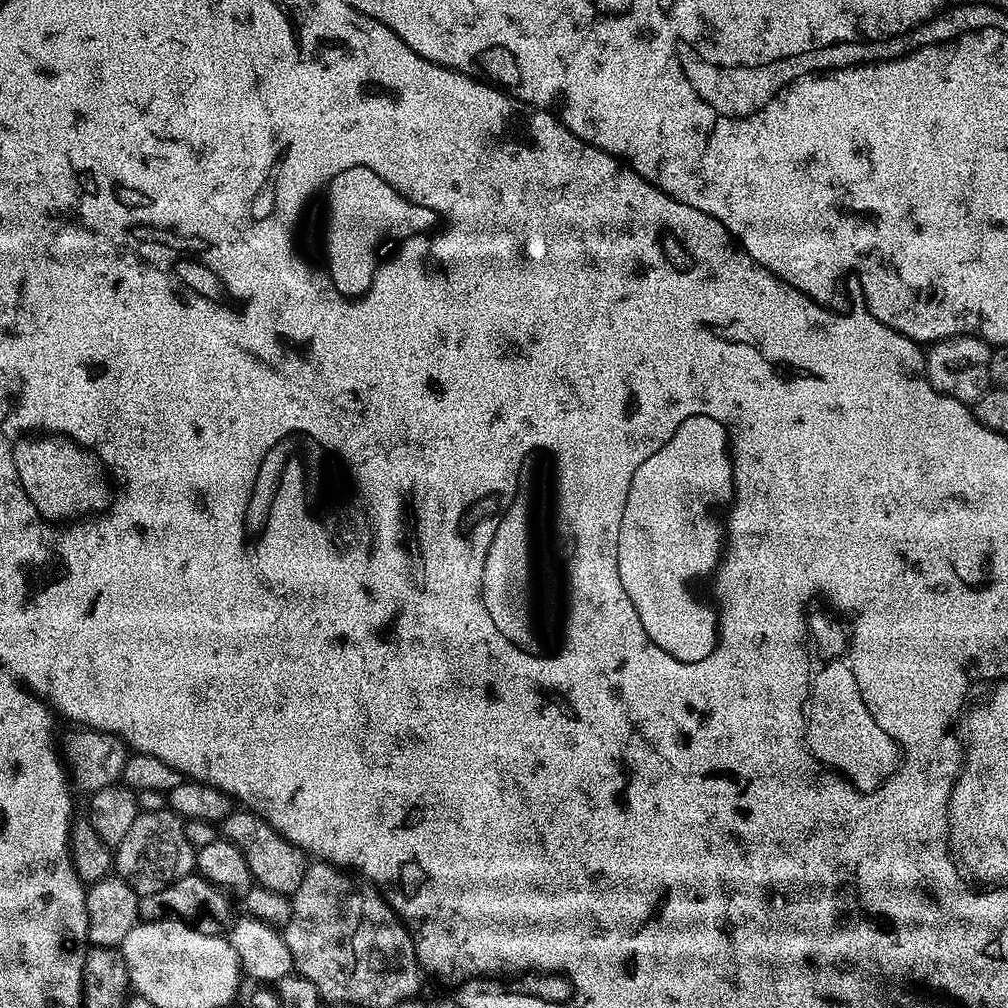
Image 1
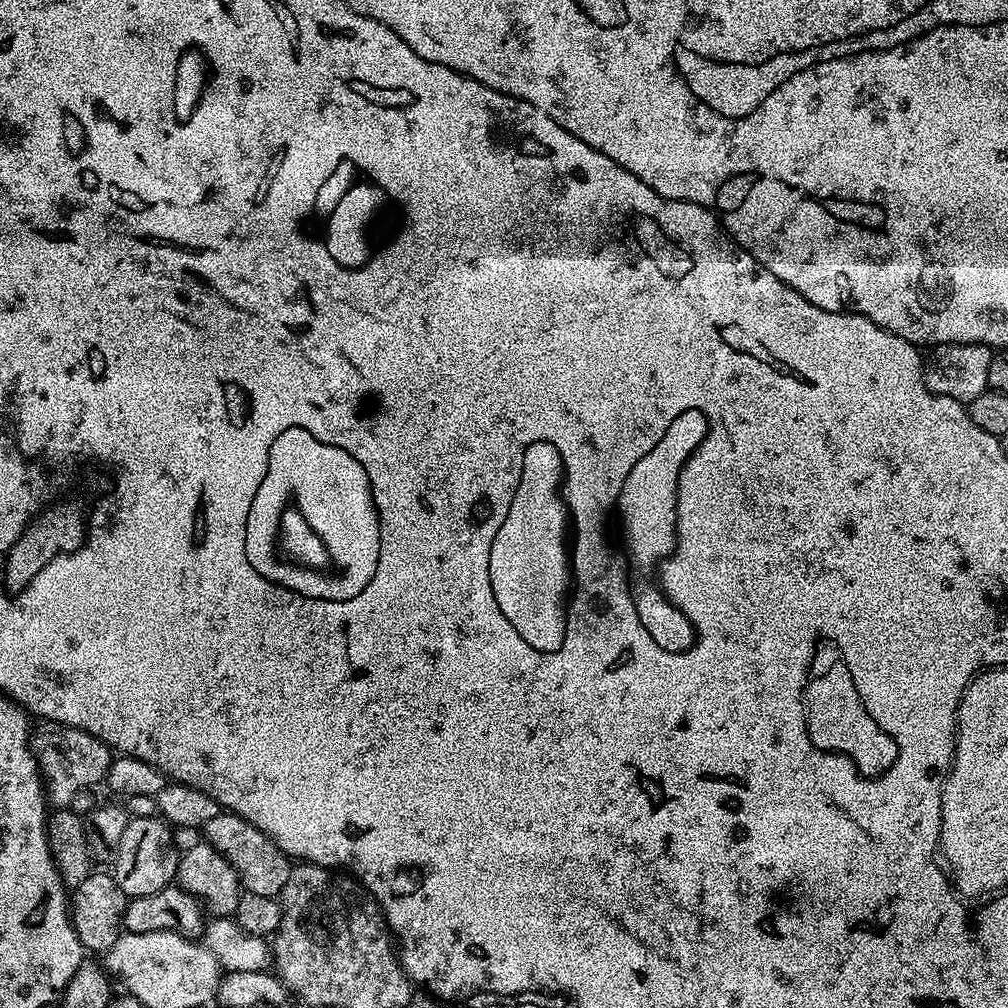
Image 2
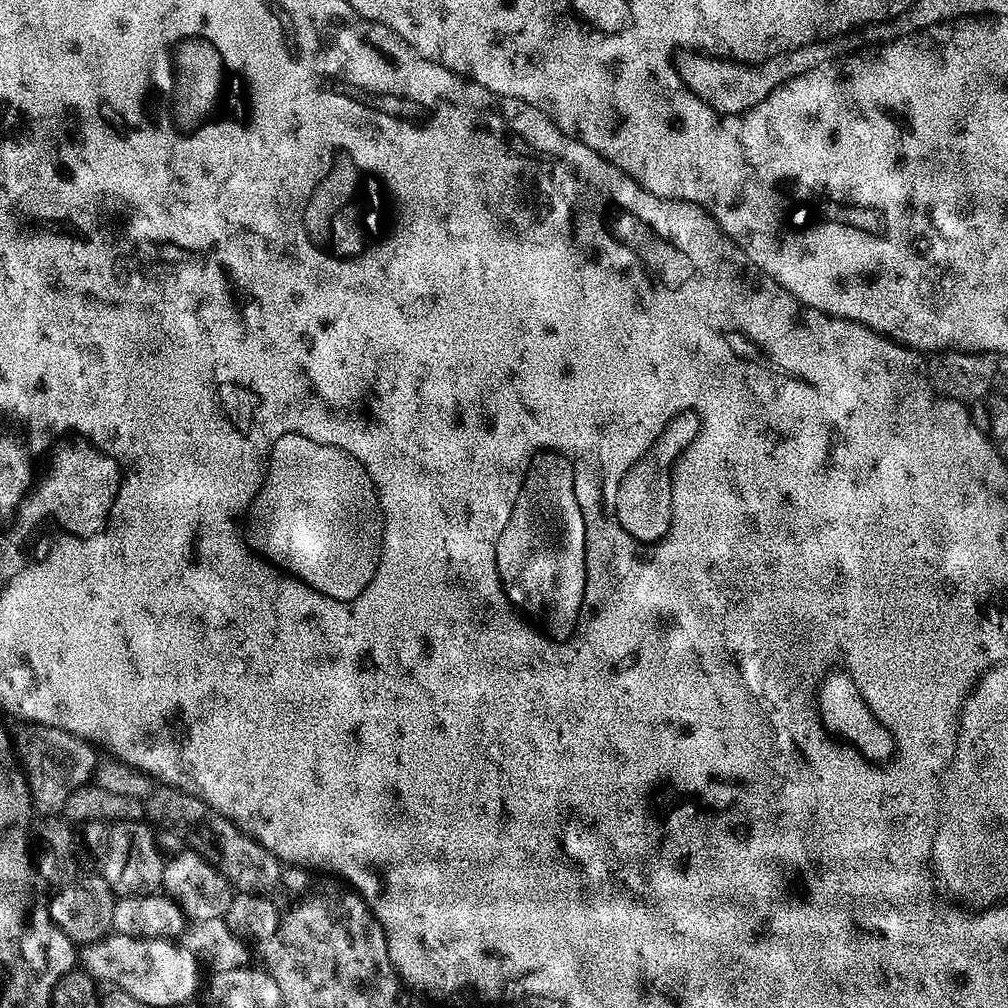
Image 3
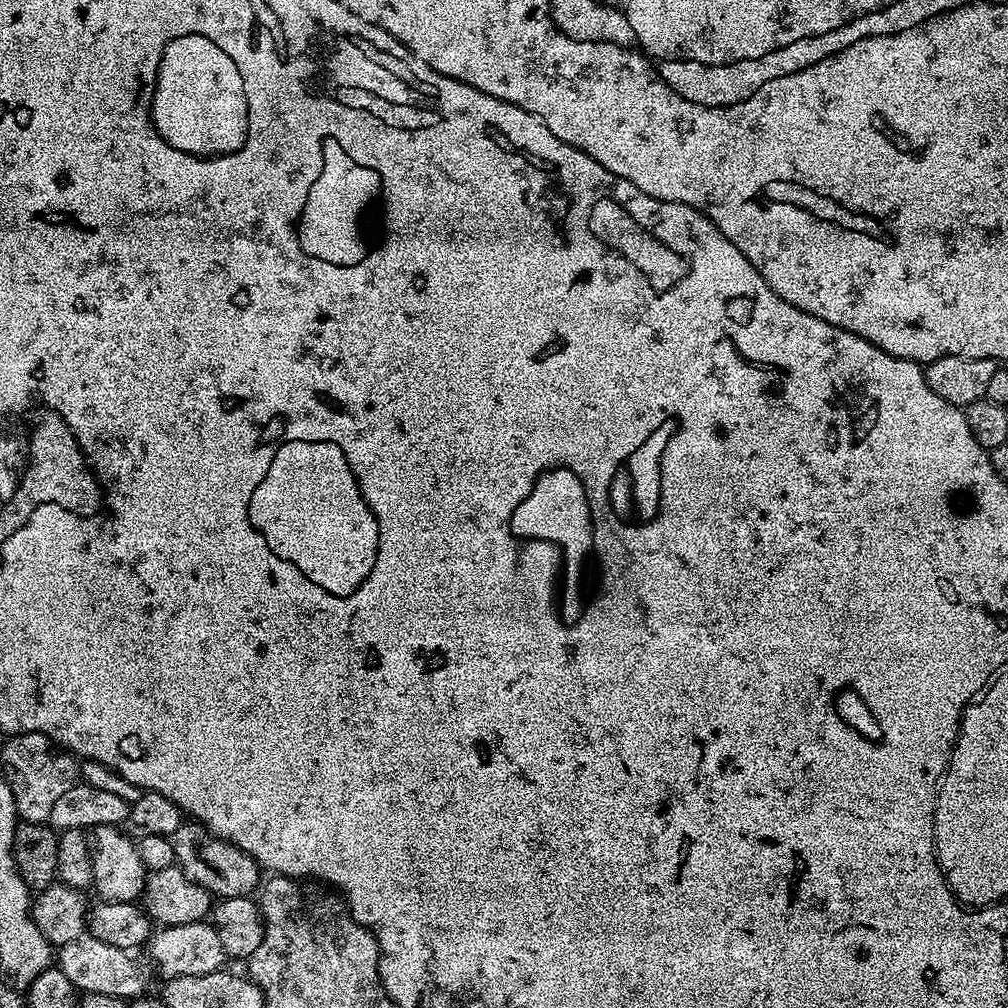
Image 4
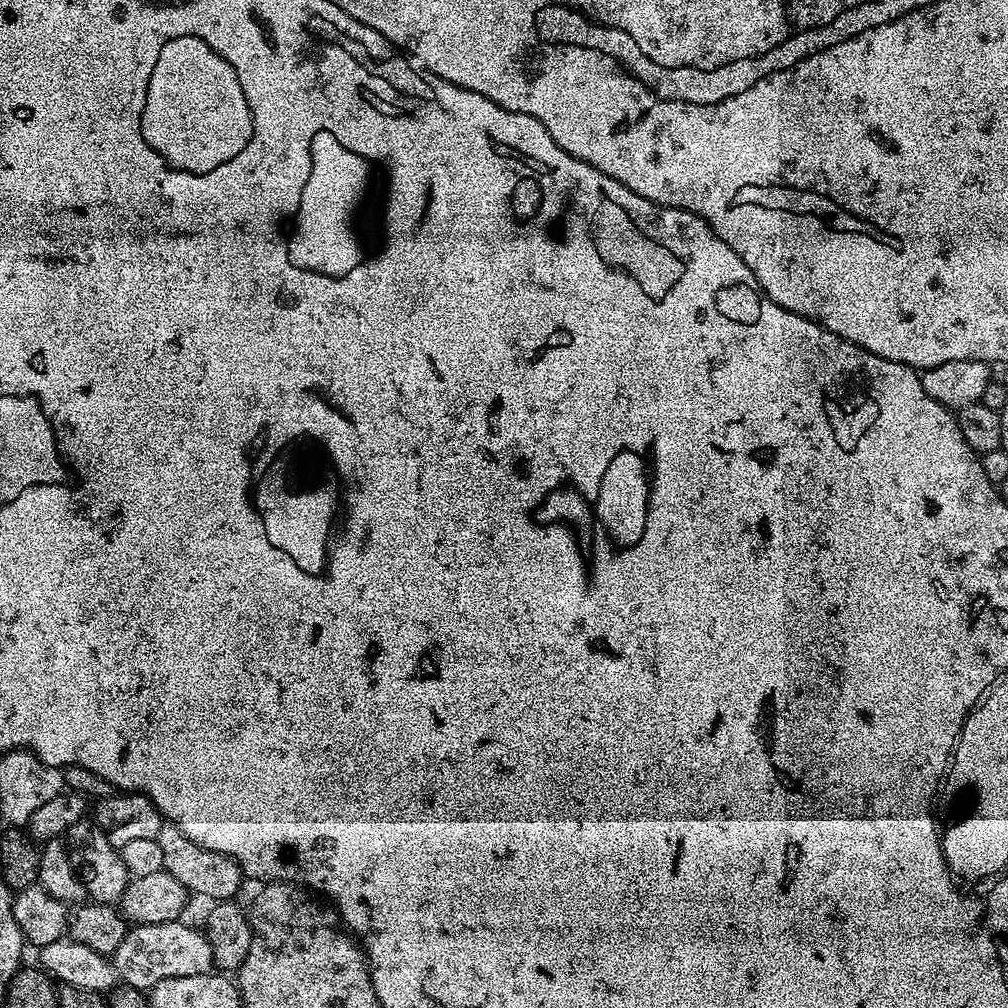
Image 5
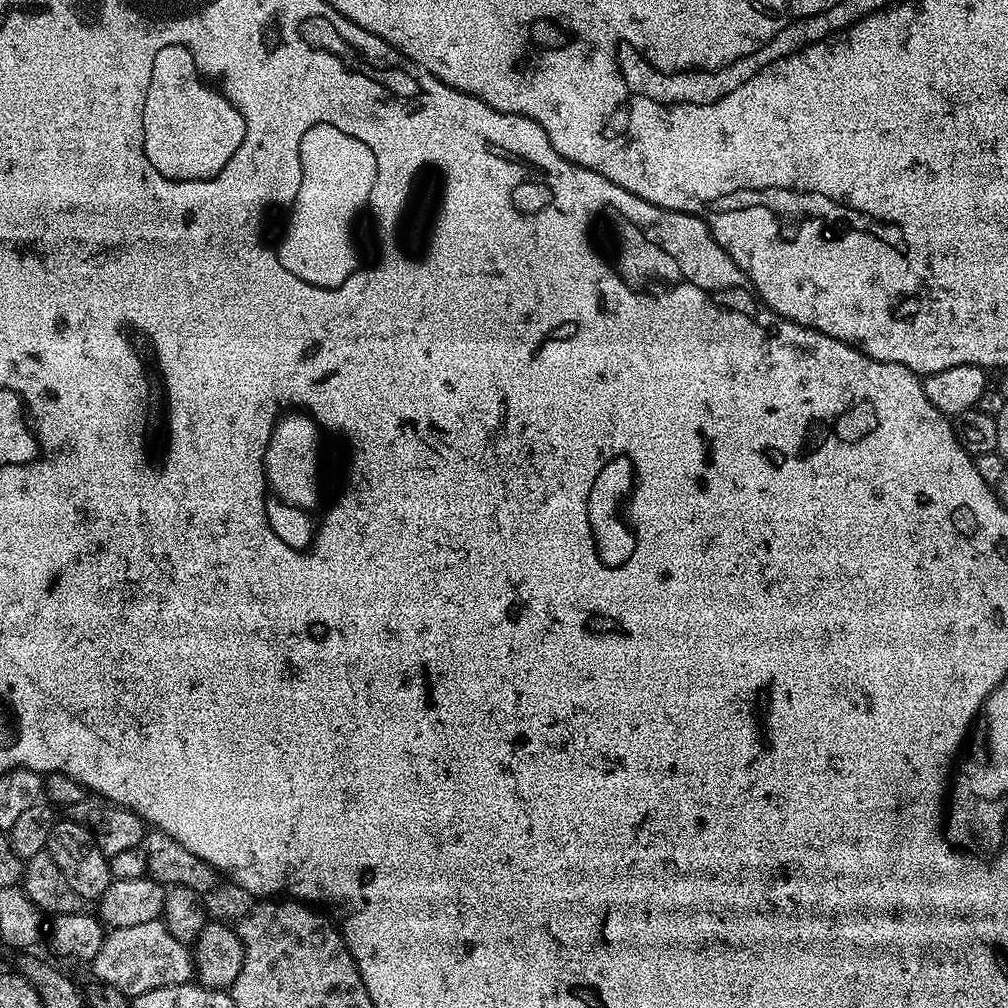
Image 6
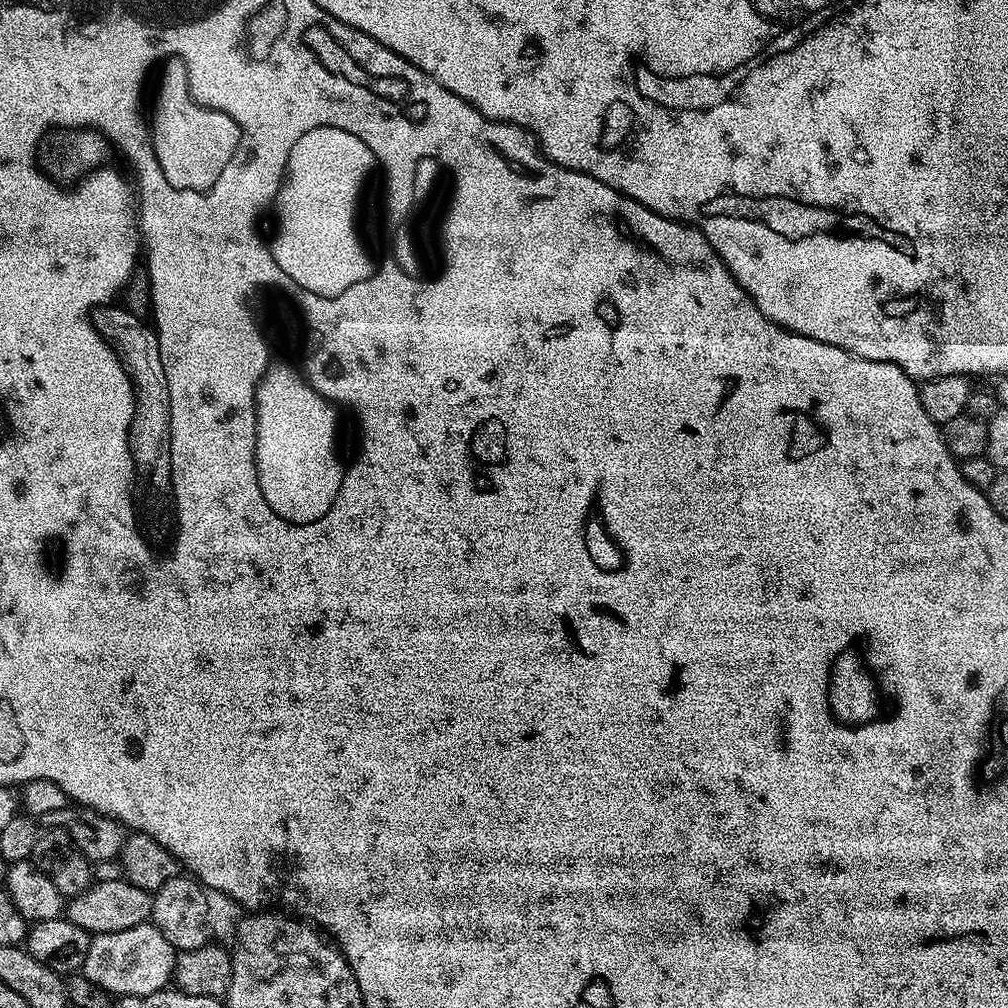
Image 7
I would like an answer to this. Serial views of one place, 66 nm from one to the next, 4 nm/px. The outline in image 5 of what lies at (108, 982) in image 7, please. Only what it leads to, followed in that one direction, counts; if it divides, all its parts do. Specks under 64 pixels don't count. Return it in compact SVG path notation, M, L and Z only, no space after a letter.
M180 920L161 924L138 924L129 927L122 942L110 957L116 975L125 985L150 990L162 978L207 976L213 971L212 951L207 935L196 928L187 928Z

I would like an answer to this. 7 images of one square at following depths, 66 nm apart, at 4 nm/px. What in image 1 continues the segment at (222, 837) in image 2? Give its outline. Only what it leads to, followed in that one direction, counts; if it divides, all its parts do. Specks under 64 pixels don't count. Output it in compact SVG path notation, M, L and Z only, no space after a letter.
M247 810L232 811L222 821L222 836L242 852L242 858L246 858L246 866L250 866L252 879L259 887L274 890L286 897L291 897L300 888L306 874L305 853L295 848L290 841L281 838L261 816Z

